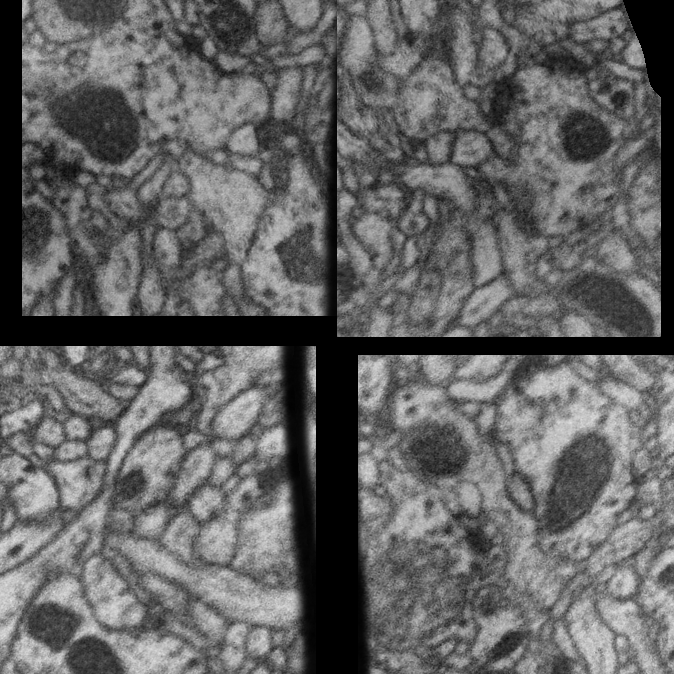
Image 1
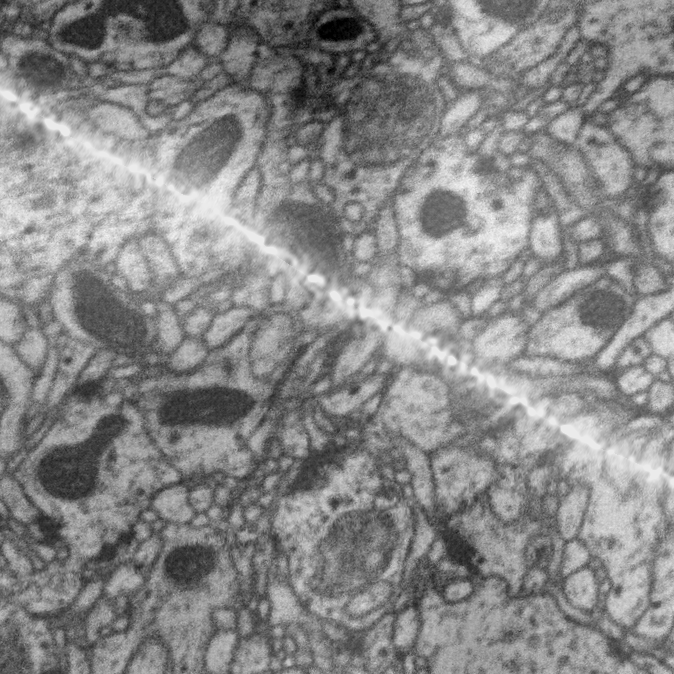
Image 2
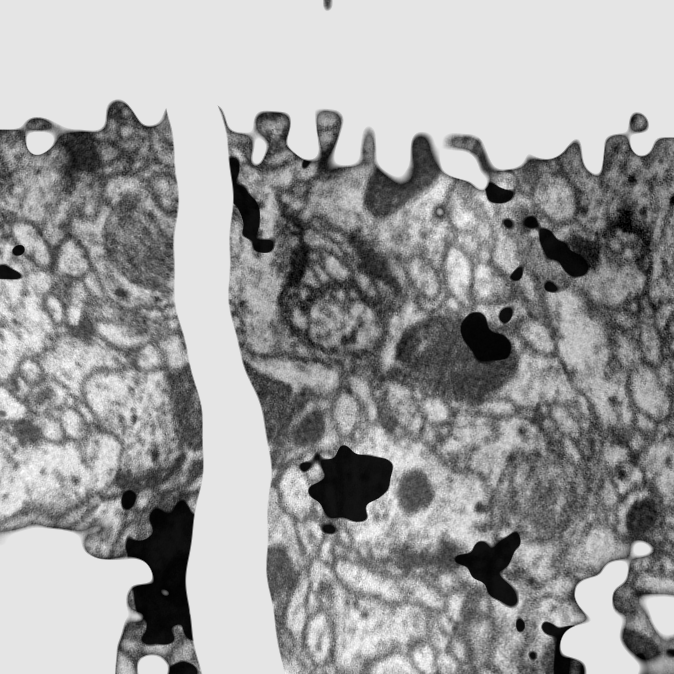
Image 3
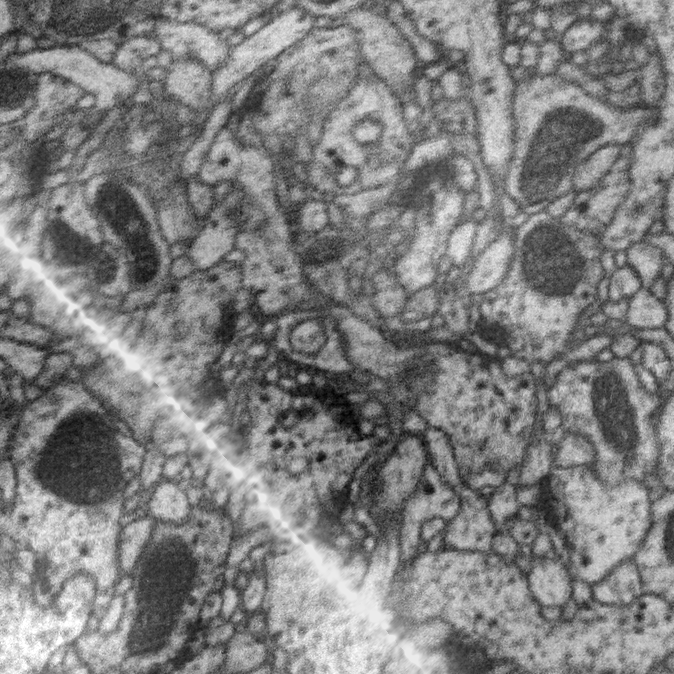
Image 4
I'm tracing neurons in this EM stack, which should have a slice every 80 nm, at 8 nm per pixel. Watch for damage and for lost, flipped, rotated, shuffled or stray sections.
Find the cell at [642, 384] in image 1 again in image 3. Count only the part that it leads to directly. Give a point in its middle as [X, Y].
[552, 196]

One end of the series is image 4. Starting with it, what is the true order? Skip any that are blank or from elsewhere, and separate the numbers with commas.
4, 3, 2, 1

